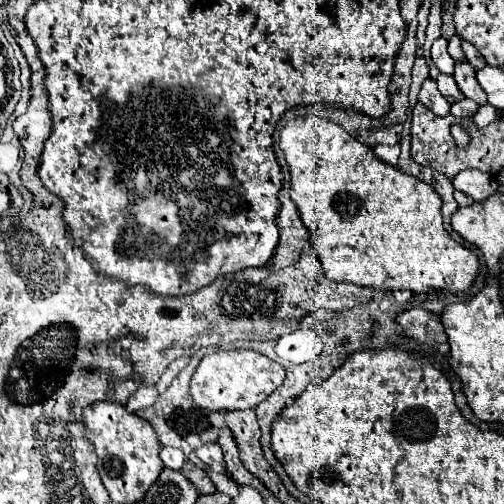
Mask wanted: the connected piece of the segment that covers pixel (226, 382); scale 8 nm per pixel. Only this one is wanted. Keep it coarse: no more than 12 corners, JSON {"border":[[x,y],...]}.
{"border":[[219,350],[197,366],[203,410],[255,408],[285,368],[255,350]]}

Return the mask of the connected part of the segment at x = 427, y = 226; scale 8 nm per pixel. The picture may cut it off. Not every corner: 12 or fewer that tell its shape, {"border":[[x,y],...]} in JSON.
{"border":[[329,118],[285,124],[329,280],[465,292],[429,184]]}

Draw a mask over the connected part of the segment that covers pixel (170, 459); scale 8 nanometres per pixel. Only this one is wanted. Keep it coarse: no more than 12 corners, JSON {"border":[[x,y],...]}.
{"border":[[163,446],[161,460],[167,468],[179,470],[185,454],[179,448]]}

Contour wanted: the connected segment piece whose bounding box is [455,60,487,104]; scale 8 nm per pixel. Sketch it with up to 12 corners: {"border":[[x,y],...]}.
{"border":[[467,60],[455,64],[455,82],[467,98],[487,104],[475,70]]}

